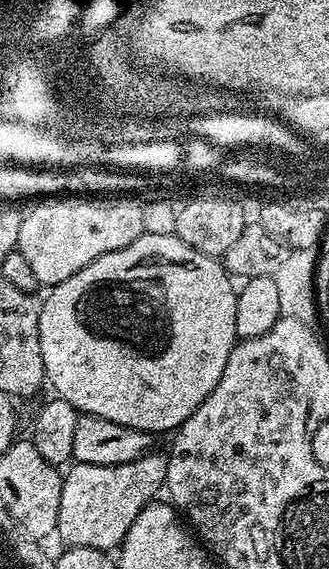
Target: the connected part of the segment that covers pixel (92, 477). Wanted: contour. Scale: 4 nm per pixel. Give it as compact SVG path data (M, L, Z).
M149 453L126 465L86 465L73 462L63 472L62 505L58 505L56 534L68 547L89 547L111 552L119 548L134 517L161 494L168 468L167 454Z

